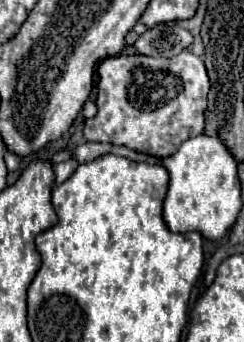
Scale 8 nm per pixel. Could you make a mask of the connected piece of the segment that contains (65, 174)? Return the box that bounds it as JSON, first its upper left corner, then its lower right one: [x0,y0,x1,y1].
[55,160,77,186]

